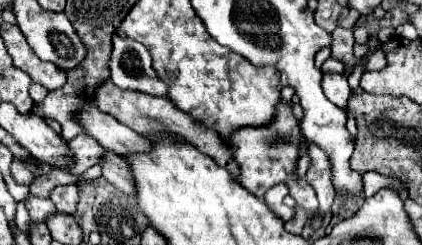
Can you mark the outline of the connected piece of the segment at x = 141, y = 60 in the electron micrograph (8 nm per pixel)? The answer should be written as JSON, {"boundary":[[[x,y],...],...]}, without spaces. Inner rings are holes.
{"boundary":[[[115,34],[109,68],[113,84],[121,90],[135,90],[151,96],[165,96],[167,92],[167,86],[157,78],[151,66],[149,52],[139,42]]]}

